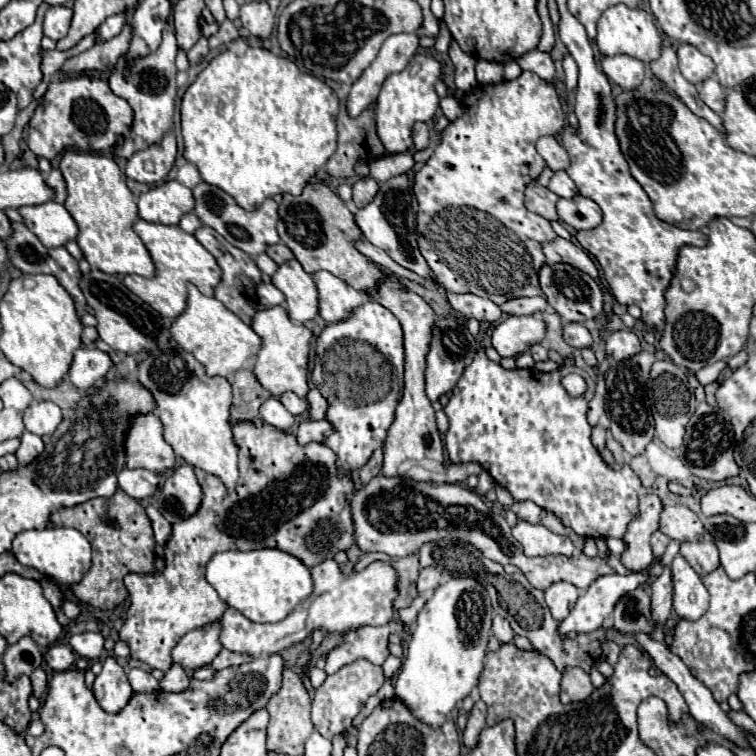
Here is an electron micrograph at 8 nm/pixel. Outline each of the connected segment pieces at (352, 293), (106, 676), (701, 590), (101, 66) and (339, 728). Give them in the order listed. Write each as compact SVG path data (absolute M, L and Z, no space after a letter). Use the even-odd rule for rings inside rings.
M328 271L312 275L316 279L320 295L320 317L326 323L338 323L350 317L350 313L364 303L364 295L350 287L346 281L334 277Z
M114 657L102 665L102 673L94 681L94 697L106 713L120 713L132 697L132 687Z
M678 555L672 561L672 581L674 581L674 611L680 619L696 621L708 609L708 591L700 575L688 565L688 561Z
M126 25L124 31L116 37L112 37L110 41L100 41L96 43L92 49L76 55L76 57L70 57L62 71L68 73L68 75L78 75L78 73L84 73L84 71L112 71L116 61L120 59L120 55L128 49L128 39L132 37L132 27Z
M364 659L350 663L342 669L338 669L336 673L328 675L326 681L316 689L316 695L314 695L314 701L312 701L312 721L314 721L314 727L318 729L318 733L326 739L332 739L334 735L344 733L350 727L352 719L364 707L366 699L370 695L374 695L382 685L384 685L382 667L372 665Z

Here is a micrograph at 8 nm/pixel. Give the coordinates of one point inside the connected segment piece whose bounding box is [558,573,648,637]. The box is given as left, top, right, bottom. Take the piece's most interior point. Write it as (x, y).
(592, 608)

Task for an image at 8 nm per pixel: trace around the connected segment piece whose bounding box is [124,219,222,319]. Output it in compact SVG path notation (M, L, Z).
M138 219L134 223L134 231L140 235L140 239L144 241L146 249L152 255L152 261L156 265L156 275L152 279L146 277L138 277L138 275L128 275L124 279L124 285L138 295L140 299L144 299L150 307L154 307L156 311L160 311L164 317L178 317L184 311L184 303L186 303L186 295L188 295L188 283L194 283L196 287L200 287L200 291L208 297L214 295L214 287L220 283L222 279L222 271L214 259L212 253L208 253L194 235L182 231L178 225L160 225L160 223L148 223L144 219Z

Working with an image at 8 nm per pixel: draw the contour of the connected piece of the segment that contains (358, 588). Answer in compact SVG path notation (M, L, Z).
M324 561L312 569L312 579L316 581L316 591L300 605L300 609L294 609L280 623L252 623L238 611L226 609L224 617L220 619L222 647L250 657L274 655L286 647L306 641L316 629L324 633L346 633L362 625L386 625L394 617L392 603L396 599L396 571L392 571L392 565L388 563L372 563L364 571L344 575L336 561Z

